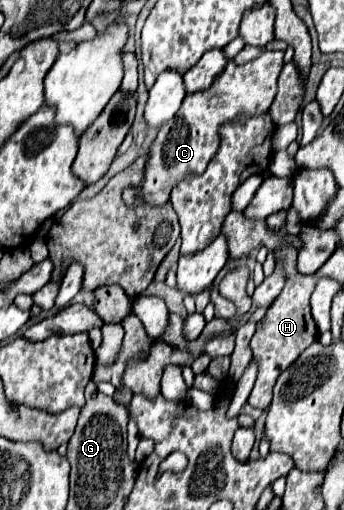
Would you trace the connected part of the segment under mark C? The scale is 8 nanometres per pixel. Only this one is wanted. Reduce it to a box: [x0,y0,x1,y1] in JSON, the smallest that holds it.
[141,50,283,206]

